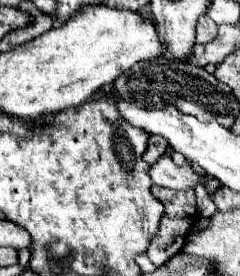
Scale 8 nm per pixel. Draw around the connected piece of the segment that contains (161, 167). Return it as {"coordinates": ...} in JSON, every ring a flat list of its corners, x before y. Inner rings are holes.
{"coordinates":[[163,155,151,169,149,169,153,185,175,189,175,191,187,191,195,189,197,185,207,185,207,175,197,175,189,165,177,167,171,157]]}

